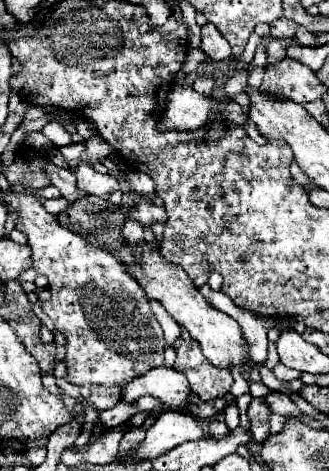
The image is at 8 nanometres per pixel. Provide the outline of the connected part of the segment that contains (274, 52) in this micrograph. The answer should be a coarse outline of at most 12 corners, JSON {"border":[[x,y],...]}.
{"border":[[295,38],[273,40],[267,47],[266,67],[284,59],[285,50],[301,42]]}

